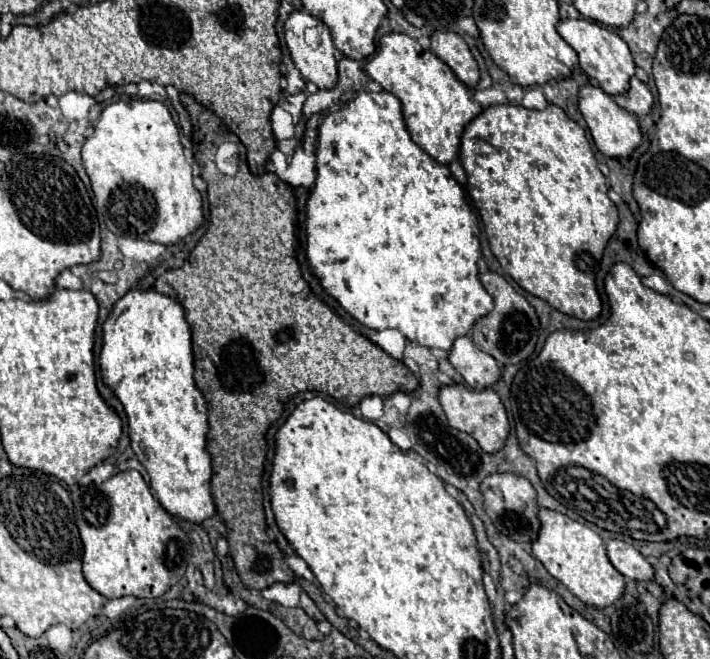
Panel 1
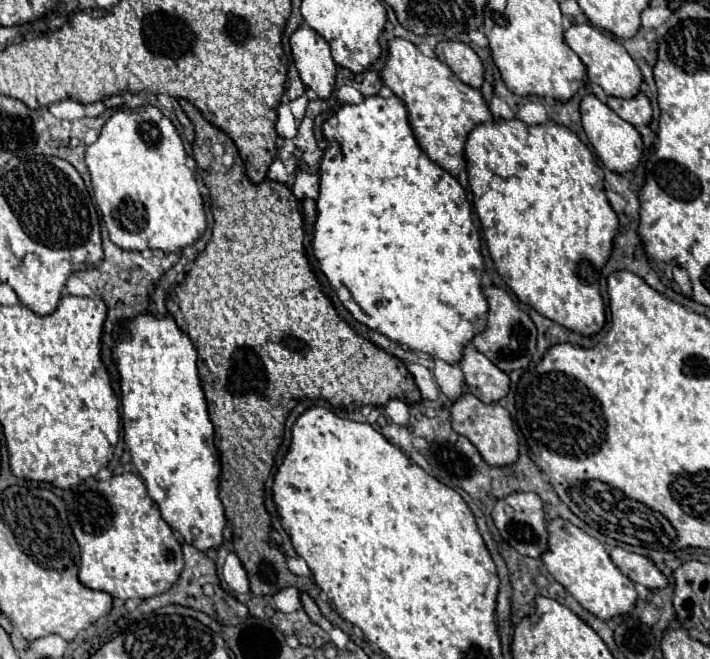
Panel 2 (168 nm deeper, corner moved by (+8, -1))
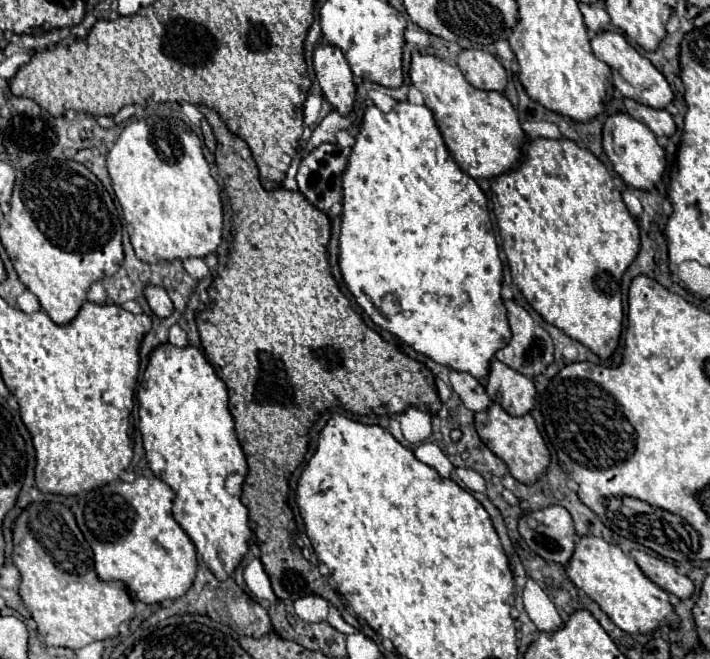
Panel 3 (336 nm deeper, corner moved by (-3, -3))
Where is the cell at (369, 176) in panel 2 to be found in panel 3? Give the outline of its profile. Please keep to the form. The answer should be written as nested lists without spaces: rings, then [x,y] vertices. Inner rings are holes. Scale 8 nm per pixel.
[[[410,101],[398,103],[390,113],[382,113],[378,107],[368,107],[362,119],[362,129],[356,137],[356,145],[352,147],[352,155],[348,159],[348,167],[344,171],[344,207],[342,207],[342,233],[340,233],[340,269],[342,277],[350,289],[350,293],[356,297],[358,305],[370,315],[370,319],[390,331],[392,335],[400,337],[404,343],[414,347],[418,353],[424,353],[432,361],[446,365],[456,371],[470,373],[476,379],[486,379],[490,371],[490,361],[498,349],[502,349],[512,333],[508,327],[508,315],[506,307],[500,297],[502,289],[502,261],[498,257],[498,245],[496,245],[496,235],[492,229],[490,221],[490,211],[488,211],[488,199],[484,191],[478,187],[478,183],[464,173],[458,163],[454,161],[452,153],[448,151],[436,121],[434,113],[426,105],[414,105]]]

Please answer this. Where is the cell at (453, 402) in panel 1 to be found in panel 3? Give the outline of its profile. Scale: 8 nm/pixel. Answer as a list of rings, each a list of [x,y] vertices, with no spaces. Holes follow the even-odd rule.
[[[494,403],[486,413],[476,415],[476,431],[482,437],[482,441],[508,465],[514,479],[520,483],[532,485],[536,483],[550,465],[550,451],[536,427],[536,421],[532,415],[524,417],[512,417],[508,415],[498,403]]]

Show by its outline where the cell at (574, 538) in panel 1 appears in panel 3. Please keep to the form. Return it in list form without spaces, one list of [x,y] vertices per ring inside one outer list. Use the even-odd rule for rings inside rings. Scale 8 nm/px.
[[[580,537],[566,571],[574,585],[592,597],[600,609],[626,633],[652,633],[662,623],[676,629],[680,627],[680,617],[670,603],[668,591],[650,581],[640,571],[636,561],[628,557],[618,545],[610,545],[602,537]]]

